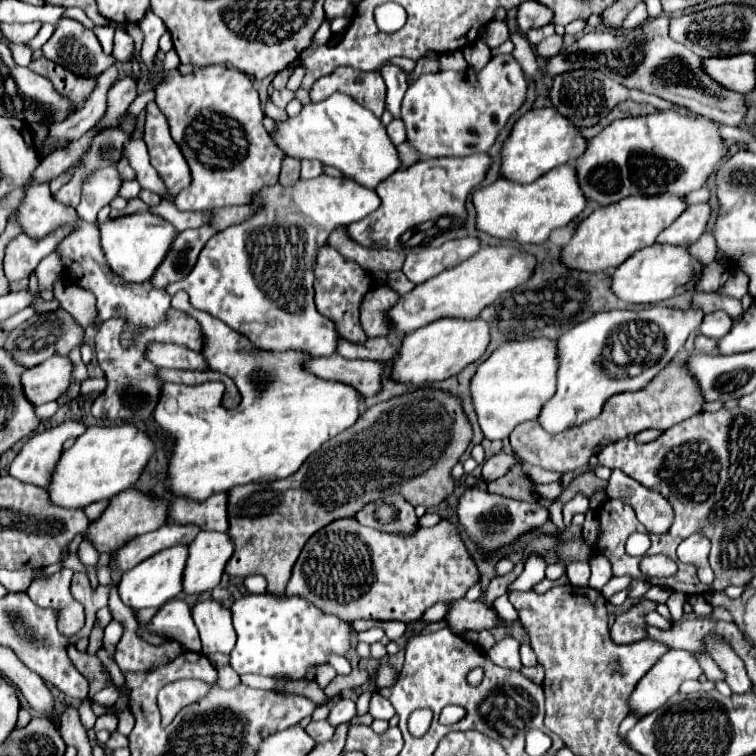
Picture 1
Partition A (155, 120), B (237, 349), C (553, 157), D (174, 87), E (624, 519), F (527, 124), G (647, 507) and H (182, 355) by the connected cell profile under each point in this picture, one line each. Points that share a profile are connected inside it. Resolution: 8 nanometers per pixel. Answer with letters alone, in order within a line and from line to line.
A
B
C F
D
E
G
H

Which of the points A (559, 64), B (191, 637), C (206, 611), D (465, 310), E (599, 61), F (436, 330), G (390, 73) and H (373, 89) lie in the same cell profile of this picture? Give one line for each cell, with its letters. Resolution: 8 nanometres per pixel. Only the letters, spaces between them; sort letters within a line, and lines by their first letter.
A E
B
C
D
F
G
H

